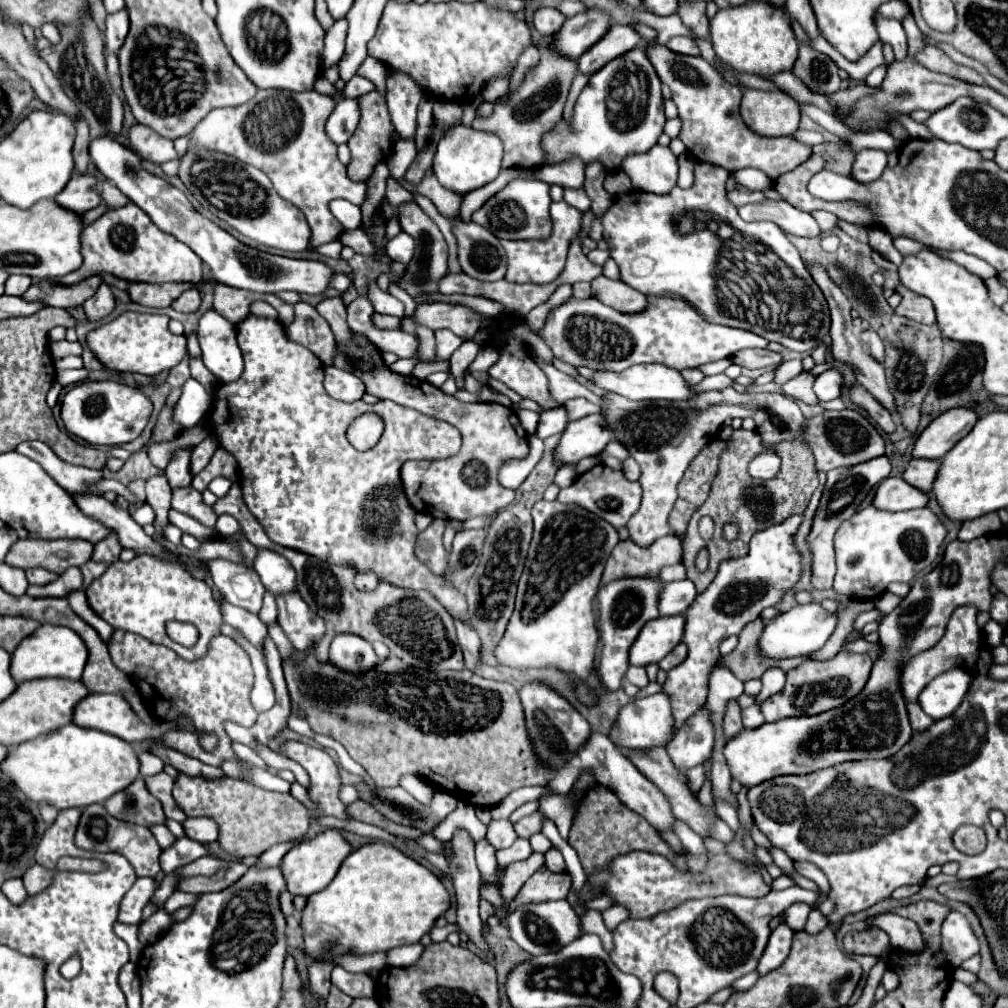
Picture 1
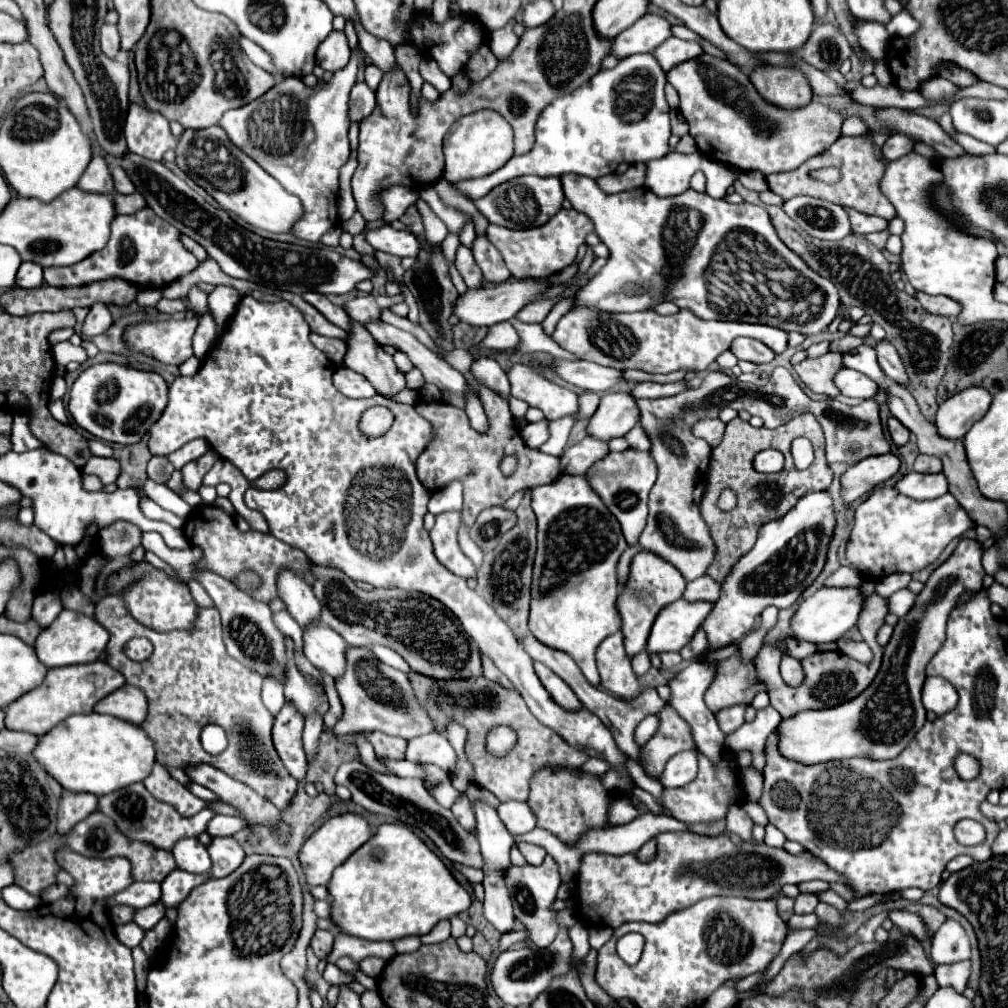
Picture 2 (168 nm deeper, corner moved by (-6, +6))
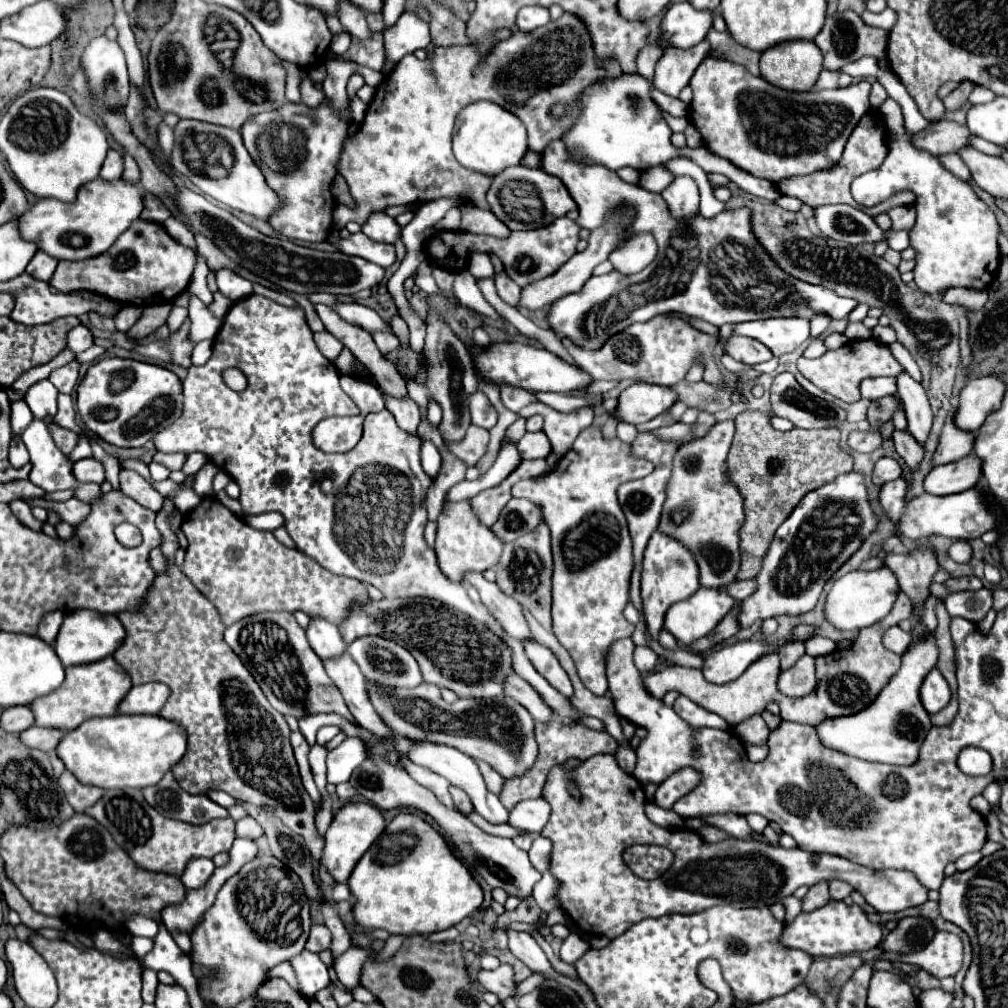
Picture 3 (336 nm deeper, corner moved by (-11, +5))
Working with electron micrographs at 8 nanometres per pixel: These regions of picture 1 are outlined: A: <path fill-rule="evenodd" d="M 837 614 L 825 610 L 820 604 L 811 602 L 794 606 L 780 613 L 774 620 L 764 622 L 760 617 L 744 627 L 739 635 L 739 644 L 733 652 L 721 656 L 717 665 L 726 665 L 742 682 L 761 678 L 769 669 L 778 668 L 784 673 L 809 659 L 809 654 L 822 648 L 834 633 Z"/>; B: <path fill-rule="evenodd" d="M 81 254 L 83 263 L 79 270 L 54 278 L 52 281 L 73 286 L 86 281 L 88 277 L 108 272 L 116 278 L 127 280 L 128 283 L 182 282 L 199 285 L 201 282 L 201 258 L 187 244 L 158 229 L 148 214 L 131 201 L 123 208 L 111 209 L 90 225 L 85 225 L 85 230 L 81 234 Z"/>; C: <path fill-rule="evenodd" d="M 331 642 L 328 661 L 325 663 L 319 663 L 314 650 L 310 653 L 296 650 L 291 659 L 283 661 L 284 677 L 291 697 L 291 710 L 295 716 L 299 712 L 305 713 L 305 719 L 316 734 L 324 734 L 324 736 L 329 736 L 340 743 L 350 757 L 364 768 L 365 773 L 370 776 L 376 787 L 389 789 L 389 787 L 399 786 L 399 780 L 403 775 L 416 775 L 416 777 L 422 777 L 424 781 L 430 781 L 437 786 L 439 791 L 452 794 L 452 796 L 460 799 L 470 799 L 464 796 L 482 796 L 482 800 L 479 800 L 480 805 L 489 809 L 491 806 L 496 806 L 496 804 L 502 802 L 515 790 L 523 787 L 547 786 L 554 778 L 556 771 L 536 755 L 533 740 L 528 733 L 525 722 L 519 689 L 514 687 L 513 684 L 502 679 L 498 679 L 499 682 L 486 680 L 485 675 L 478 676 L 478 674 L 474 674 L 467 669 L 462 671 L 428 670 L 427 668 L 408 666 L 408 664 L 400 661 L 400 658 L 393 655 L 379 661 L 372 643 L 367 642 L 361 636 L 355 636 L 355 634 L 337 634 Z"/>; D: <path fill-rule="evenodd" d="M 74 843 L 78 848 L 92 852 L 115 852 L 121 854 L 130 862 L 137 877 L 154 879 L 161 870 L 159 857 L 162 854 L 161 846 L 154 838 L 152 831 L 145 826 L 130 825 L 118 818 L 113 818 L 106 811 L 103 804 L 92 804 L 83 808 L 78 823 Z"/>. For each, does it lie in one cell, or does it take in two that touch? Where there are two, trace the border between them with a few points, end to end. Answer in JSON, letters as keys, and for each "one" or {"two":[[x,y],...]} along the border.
{"A":{"two":[[766,622],[756,647],[762,654],[774,659],[801,655],[807,656]]},"B":"one","C":{"two":[[328,661],[335,667],[353,674],[365,674],[379,661]]},"D":"one"}

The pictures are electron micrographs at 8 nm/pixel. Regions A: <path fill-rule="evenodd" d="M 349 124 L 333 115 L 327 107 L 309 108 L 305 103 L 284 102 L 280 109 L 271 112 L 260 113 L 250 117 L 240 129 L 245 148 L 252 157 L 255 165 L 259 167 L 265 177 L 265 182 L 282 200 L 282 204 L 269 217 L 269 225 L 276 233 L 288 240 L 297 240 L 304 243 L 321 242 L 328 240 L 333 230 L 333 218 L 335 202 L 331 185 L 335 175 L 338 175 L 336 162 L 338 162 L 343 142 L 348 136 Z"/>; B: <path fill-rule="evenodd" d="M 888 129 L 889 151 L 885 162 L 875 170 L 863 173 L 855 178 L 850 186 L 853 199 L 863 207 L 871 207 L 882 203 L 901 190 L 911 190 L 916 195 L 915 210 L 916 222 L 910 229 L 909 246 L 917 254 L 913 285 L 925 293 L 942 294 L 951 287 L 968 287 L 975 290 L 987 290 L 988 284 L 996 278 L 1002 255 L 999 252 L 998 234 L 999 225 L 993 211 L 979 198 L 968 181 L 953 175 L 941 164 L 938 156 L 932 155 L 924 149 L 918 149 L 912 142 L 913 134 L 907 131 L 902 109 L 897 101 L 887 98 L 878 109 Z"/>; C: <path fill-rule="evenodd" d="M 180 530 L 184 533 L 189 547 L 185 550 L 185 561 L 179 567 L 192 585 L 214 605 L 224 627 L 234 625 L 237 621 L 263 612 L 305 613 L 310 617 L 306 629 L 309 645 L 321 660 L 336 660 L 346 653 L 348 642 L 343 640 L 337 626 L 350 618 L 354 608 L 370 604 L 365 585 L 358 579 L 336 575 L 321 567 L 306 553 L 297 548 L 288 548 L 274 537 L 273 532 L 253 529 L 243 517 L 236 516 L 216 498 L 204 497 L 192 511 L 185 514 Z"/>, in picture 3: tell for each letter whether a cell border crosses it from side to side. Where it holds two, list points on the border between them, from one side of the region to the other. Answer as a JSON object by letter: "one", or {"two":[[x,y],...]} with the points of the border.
{"A":"one","B":"one","C":{"two":[[310,618],[315,617],[327,620],[336,626]]}}

